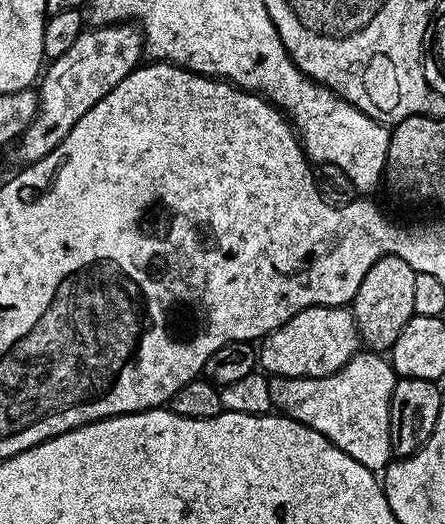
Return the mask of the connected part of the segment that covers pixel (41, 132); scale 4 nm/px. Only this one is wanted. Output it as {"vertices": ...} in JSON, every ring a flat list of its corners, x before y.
{"vertices":[[116,24,84,29,83,34,77,36,77,41,70,46,69,52,65,52,65,56,54,59,42,75,41,85,38,87,39,111,36,112,35,119,27,122,27,131,17,140,20,163,30,164,49,156,49,152,53,152,53,148,57,148,57,144,65,140,73,124,77,124,77,120,81,120,81,116,89,112,89,108,96,106,106,94,113,92,113,88,117,88,117,84,121,84,121,80,125,80,125,76,129,76,137,69,144,54,143,35,134,25]]}

